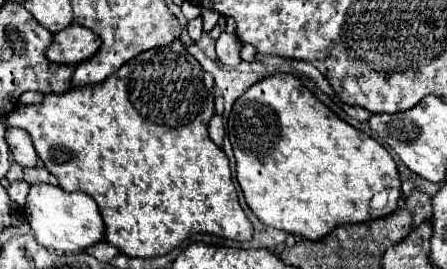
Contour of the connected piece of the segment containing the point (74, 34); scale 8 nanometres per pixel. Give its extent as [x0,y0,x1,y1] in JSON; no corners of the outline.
[45,23,101,65]

